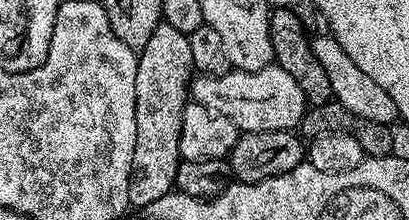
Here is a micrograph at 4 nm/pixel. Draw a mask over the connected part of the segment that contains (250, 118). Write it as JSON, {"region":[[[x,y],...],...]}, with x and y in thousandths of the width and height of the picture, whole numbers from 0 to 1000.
{"region":[[[675,291],[641,318],[565,309],[533,355],[474,350],[467,445],[491,482],[545,509],[545,527],[555,527],[555,545],[565,545],[565,564],[575,564],[589,600],[724,595],[751,505],[741,400],[721,382],[711,327],[692,327],[692,309]]]}

